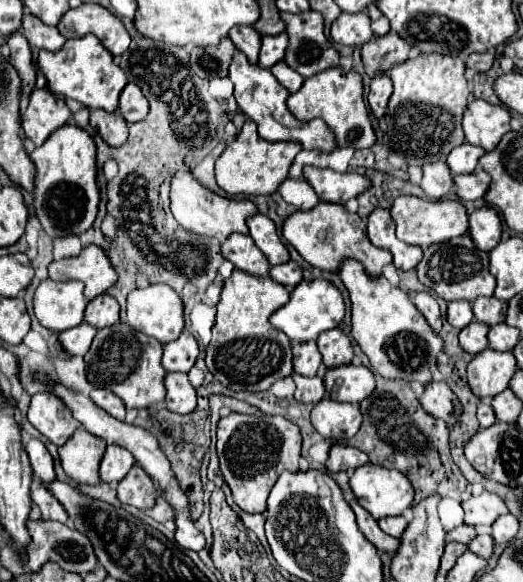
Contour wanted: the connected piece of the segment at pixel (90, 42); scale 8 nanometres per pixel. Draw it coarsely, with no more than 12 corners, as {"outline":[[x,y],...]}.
{"outline":[[97,36],[41,50],[51,92],[117,110],[127,76]]}

